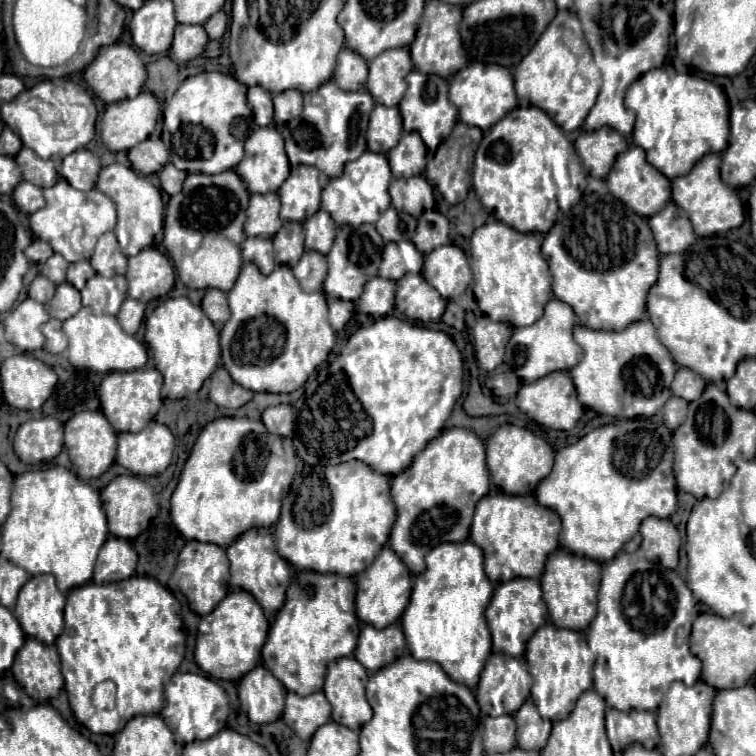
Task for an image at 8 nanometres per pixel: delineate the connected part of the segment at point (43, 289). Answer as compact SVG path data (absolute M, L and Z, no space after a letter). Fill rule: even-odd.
M37 276L33 282L31 282L31 286L29 286L29 298L33 298L33 300L39 300L41 304L47 304L49 300L51 300L51 296L55 294L55 284L49 280L49 278L45 278L45 276Z

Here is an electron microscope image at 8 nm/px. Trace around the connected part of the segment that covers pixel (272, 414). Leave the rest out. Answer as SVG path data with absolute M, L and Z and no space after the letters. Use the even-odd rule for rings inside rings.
M289 404L271 406L263 412L261 418L263 418L267 432L279 434L279 436L291 436L291 432L293 432L293 406L289 406Z

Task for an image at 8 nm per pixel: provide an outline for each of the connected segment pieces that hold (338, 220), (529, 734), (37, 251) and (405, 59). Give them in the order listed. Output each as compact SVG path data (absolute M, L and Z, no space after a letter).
M371 150L363 152L359 160L347 162L345 172L339 178L331 178L321 194L321 208L331 214L337 226L345 224L360 226L379 220L379 212L385 212L391 206L391 196L387 186L391 182L391 168L385 154L375 154Z
M527 700L515 714L517 722L517 746L523 750L541 750L547 744L551 722L541 718L535 704Z
M33 240L27 250L25 250L25 256L31 260L31 262L37 262L37 264L43 264L49 256L53 254L53 248L51 244L43 242L43 240Z
M391 48L369 62L367 90L377 104L397 106L407 90L405 76L413 70L409 48Z

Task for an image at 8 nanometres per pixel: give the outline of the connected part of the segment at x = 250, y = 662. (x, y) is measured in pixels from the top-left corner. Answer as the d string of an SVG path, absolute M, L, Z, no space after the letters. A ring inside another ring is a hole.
M243 590L227 594L211 614L201 618L197 644L195 646L195 662L199 668L217 678L237 682L243 678L255 664L259 664L259 652L267 640L269 622L257 604L257 600Z

